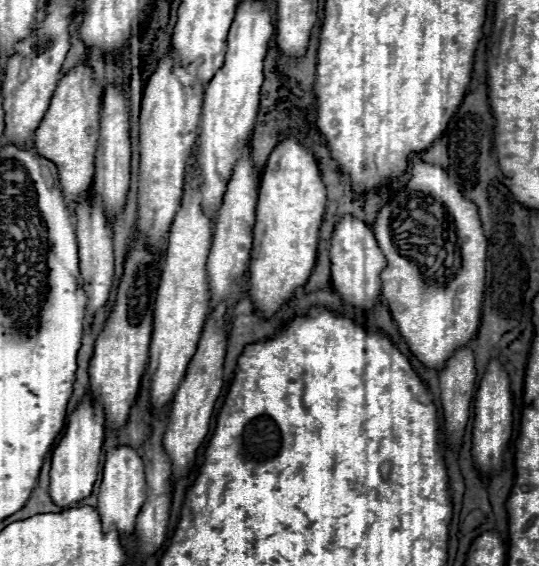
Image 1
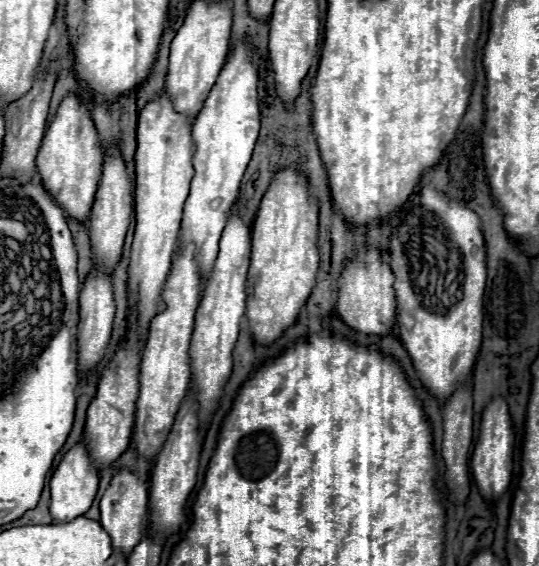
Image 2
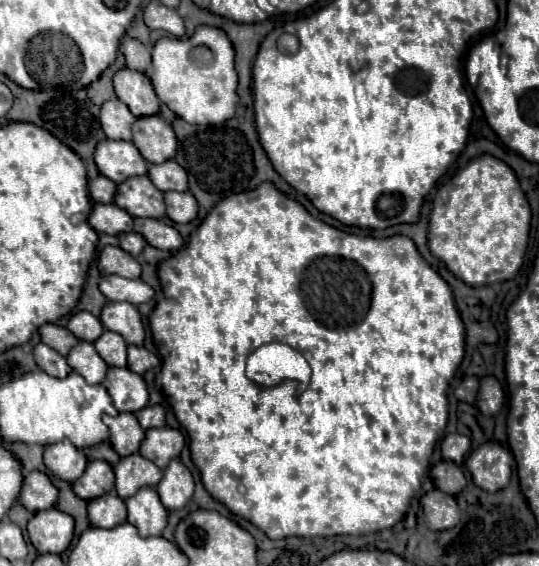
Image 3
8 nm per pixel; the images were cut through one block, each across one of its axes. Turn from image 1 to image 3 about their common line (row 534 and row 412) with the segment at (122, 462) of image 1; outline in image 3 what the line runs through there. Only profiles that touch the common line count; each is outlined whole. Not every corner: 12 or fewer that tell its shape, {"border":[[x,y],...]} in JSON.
{"border":[[134,414],[104,416],[110,444],[124,458],[138,452],[144,430]]}

